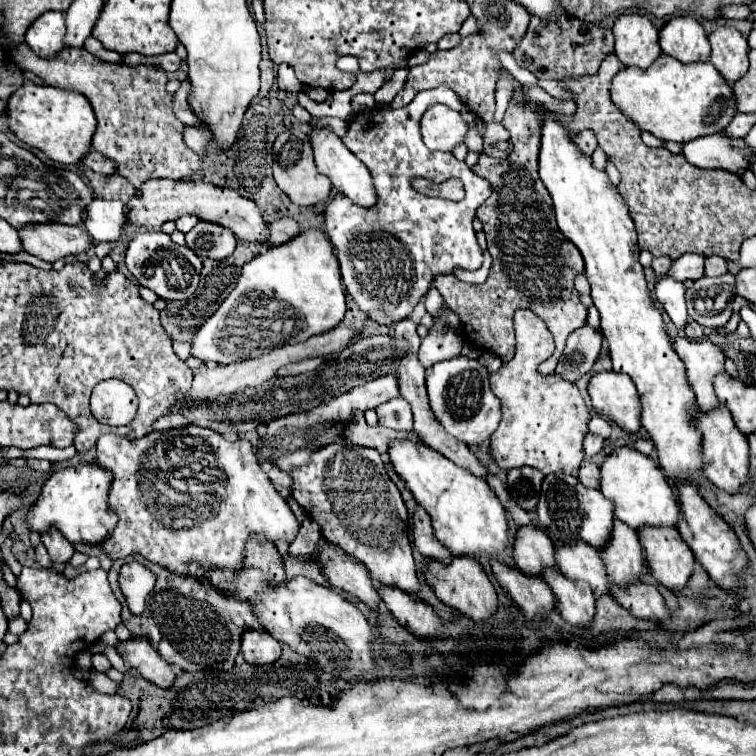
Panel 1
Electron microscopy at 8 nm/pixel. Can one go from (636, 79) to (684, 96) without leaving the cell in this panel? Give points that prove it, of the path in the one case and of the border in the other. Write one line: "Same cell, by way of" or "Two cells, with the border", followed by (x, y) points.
Same cell, by way of (665, 91), (682, 105)

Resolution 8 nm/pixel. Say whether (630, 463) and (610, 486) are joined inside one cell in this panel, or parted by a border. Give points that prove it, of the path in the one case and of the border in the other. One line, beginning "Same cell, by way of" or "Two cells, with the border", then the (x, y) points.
Same cell, by way of (623, 479)

